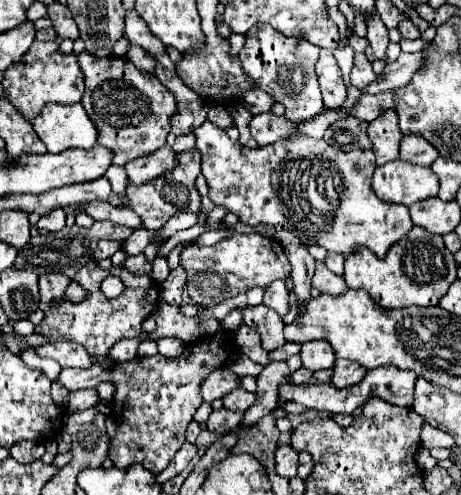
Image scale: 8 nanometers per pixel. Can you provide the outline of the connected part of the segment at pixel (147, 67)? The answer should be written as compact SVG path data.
M133 45L129 47L129 53L127 53L127 59L131 59L135 63L135 67L139 67L143 73L155 73L155 57L149 55L143 47L139 45Z

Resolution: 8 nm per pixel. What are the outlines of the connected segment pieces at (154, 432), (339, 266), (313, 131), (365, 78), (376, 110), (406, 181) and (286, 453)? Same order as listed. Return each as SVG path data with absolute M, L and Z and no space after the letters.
M215 333L187 343L187 353L183 353L181 357L137 357L133 361L113 365L111 371L101 369L99 365L93 365L91 369L63 369L57 377L57 383L67 387L69 391L95 388L103 381L113 383L117 391L111 409L117 423L117 435L109 445L109 457L115 467L123 469L133 463L141 463L147 471L157 475L171 463L175 453L185 443L187 425L203 403L199 395L203 379L211 371L223 367L231 353L233 339L229 339L227 333Z
M327 253L325 265L327 265L335 275L343 275L343 261L345 261L345 257L339 255L339 253Z
M329 111L329 113L317 115L317 117L309 119L307 123L299 125L299 129L297 129L295 133L299 133L299 135L307 135L307 137L313 137L313 139L323 139L325 129L327 129L333 121L337 121L337 119L345 119L345 117L347 117L347 115L343 115L343 113Z
M355 53L355 65L351 71L351 85L363 91L369 83L375 81L375 73L371 69L371 61L367 59L365 53Z
M393 91L387 93L379 93L379 95L363 95L359 97L359 103L355 103L355 109L347 111L351 117L363 119L363 121L373 121L377 119L377 115L381 113L381 109L393 109L395 101L393 101Z
M395 159L375 169L373 191L383 201L409 207L417 201L435 197L439 191L439 181L429 167Z
M279 445L275 453L275 463L277 463L277 473L281 477L297 477L297 451L291 445Z

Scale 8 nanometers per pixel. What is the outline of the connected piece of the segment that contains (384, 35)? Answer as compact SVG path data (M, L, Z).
M375 11L371 15L371 23L367 23L367 39L371 43L375 57L385 59L385 51L389 45L389 33L385 27L381 27L381 17Z

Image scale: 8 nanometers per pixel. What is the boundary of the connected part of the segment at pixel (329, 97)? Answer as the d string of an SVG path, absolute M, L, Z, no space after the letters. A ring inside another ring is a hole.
M321 51L315 73L321 85L325 107L341 107L347 99L347 89L341 77L341 69L331 51Z

